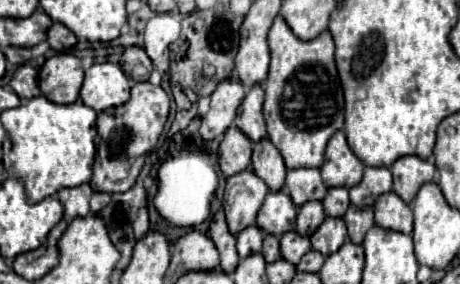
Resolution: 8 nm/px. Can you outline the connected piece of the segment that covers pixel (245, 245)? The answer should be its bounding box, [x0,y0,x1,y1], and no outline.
[238,224,264,258]

